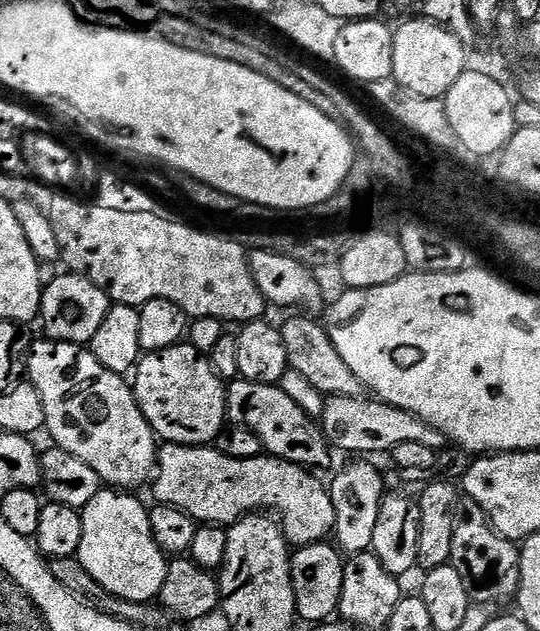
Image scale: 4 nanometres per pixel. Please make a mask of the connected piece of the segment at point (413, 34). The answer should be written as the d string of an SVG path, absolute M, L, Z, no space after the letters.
M440 23L405 24L393 33L395 46L395 70L393 80L400 91L418 96L424 100L441 100L448 96L459 82L462 74L467 71L465 52L467 46L459 42Z

